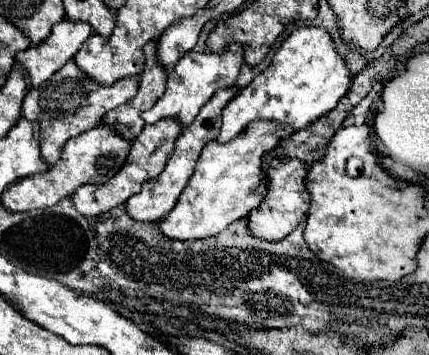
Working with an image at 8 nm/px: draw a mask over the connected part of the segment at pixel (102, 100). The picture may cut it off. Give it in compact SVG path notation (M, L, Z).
M68 60L56 74L52 74L52 78L48 78L48 82L44 82L44 86L32 88L24 98L22 116L28 120L38 120L40 124L40 150L44 162L50 166L56 164L60 160L60 152L64 144L70 138L96 128L108 110L126 104L136 94L138 84L140 78L136 76L114 82L112 86L96 86L96 82L92 82L76 66L74 60Z

